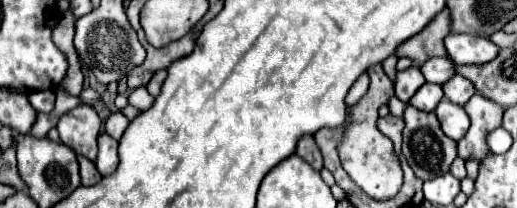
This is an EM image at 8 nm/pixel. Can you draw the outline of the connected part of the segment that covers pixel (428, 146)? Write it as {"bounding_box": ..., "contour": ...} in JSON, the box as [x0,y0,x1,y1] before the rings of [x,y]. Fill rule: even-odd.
{"bounding_box":[402,103,456,181],"contour":[[[408,103],[404,109],[404,121],[406,121],[406,129],[404,129],[402,155],[408,159],[408,165],[412,167],[416,177],[420,177],[422,181],[428,181],[428,179],[448,173],[450,163],[456,159],[456,143],[442,133],[436,115],[418,111]]]}

